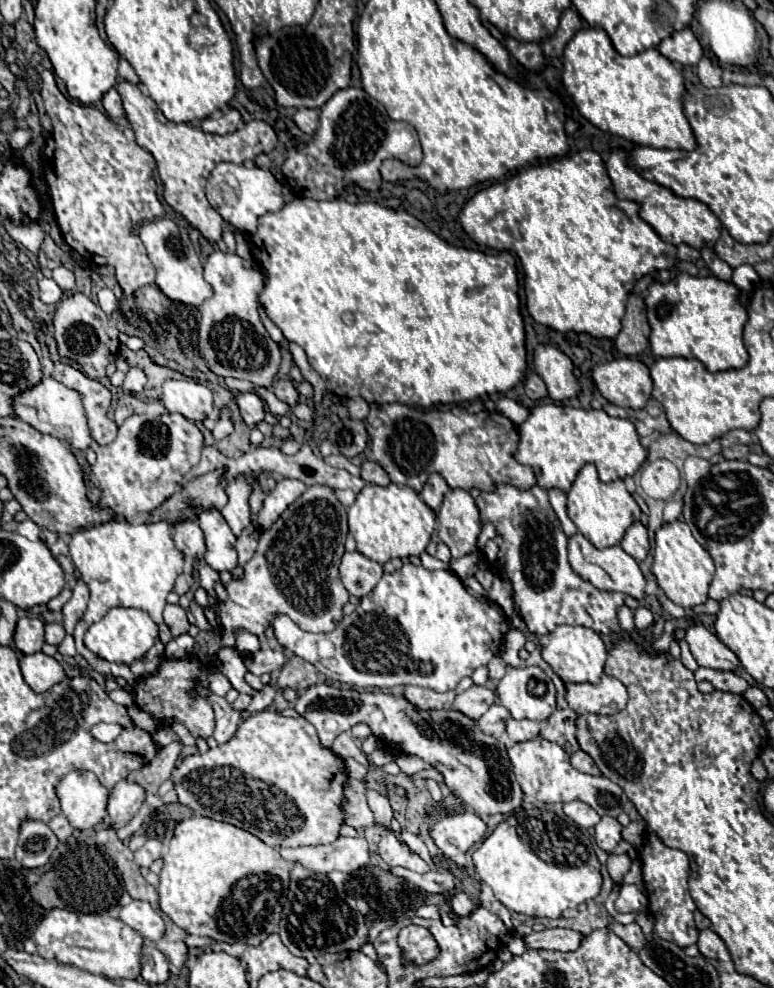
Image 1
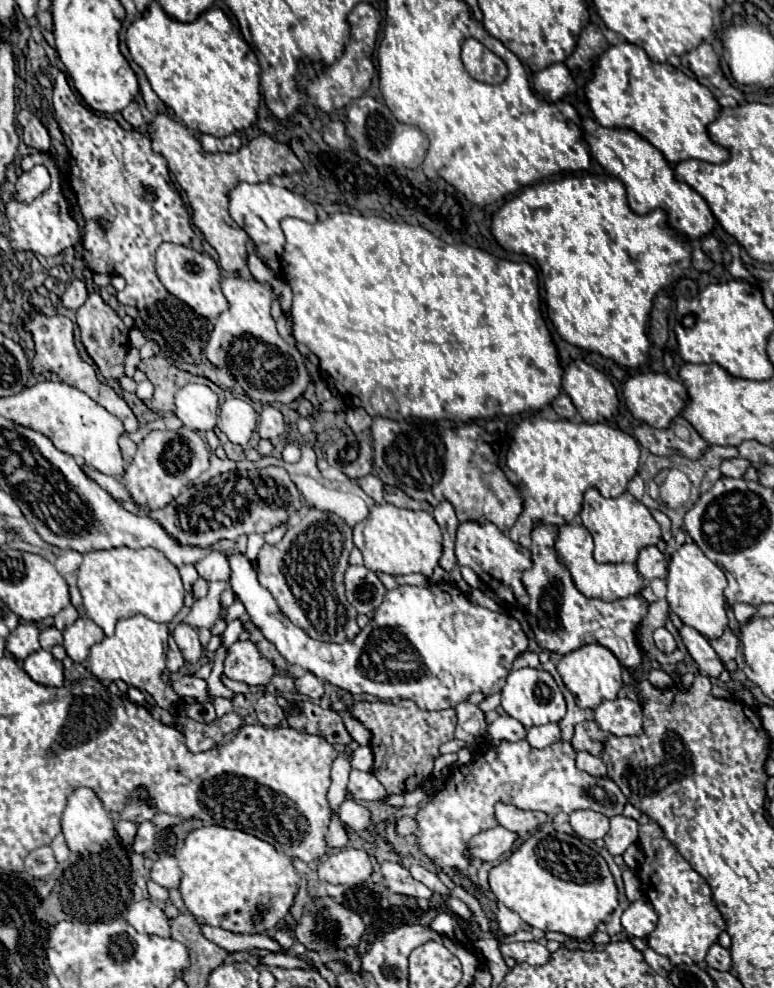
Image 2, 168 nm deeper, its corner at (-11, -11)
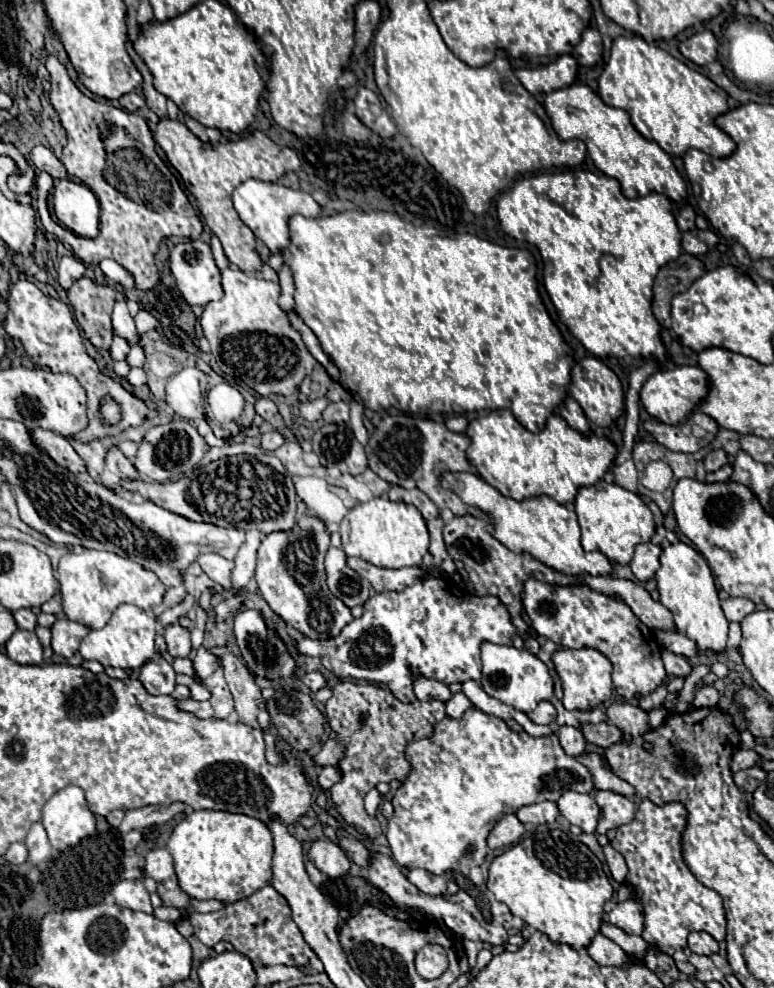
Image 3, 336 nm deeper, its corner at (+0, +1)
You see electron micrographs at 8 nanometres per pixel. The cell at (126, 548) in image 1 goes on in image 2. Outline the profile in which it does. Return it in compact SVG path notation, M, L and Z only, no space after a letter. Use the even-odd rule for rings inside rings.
M111 548L83 554L77 586L83 596L85 616L103 628L107 636L113 634L119 618L143 614L153 622L168 624L183 608L185 588L179 570L155 548Z

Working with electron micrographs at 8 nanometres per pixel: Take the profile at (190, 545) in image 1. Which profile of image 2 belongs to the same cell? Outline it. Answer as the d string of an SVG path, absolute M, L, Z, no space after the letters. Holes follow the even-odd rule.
M209 552L203 560L199 560L195 564L197 572L201 578L205 580L225 580L227 582L227 576L229 576L229 564L227 564L227 556L221 554L221 552Z

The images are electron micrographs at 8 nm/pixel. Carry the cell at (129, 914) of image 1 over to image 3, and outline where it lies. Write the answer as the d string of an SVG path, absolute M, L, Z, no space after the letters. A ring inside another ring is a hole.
M120 880L112 888L112 896L118 906L152 914L150 894L140 880Z

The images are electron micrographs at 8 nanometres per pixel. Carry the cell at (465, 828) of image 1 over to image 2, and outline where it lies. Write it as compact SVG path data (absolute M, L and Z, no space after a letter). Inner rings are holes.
M495 826L495 828L475 834L467 842L467 852L471 858L479 858L483 862L495 862L495 860L503 858L513 848L515 840L517 840L515 832Z

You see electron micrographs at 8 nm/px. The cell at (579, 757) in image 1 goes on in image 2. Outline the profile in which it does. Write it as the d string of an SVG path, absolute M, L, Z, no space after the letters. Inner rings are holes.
M587 752L577 754L577 768L595 776L595 778L605 778L607 776L607 766L603 764L603 760L597 758L597 756L591 756Z

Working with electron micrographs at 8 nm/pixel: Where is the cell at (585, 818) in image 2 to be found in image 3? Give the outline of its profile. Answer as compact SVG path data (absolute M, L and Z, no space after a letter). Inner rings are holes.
M564 792L558 800L558 808L562 812L562 816L582 828L582 832L594 832L596 830L596 822L598 822L598 816L600 816L600 808L594 800L592 794L580 794L580 792Z

